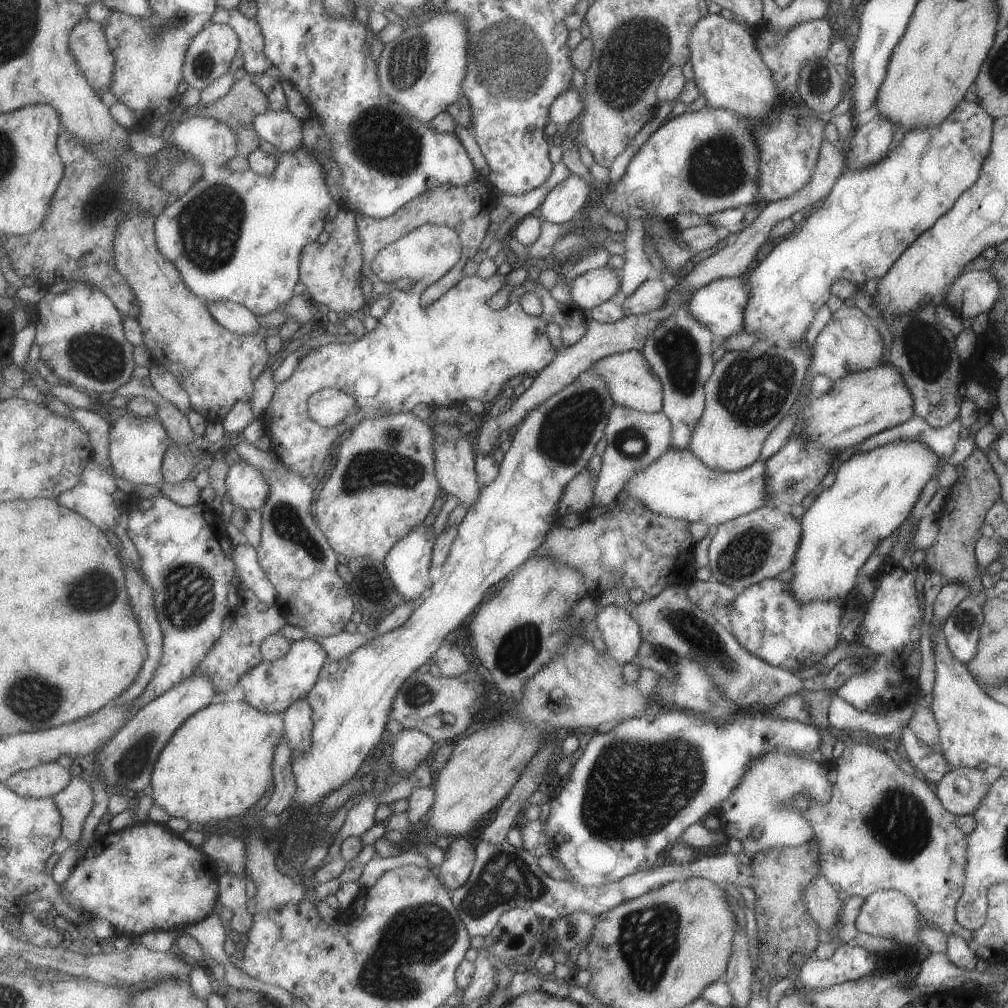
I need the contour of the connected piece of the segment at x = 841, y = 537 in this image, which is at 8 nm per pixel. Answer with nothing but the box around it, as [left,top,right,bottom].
[790,439,939,603]

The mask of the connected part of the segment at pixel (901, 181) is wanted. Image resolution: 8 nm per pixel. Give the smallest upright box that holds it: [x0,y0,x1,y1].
[744,100,993,346]

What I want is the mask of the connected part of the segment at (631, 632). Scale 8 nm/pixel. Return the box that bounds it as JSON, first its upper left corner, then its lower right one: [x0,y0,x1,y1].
[595,607,641,666]

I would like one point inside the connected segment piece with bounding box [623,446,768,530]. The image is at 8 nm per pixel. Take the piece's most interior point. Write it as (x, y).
(678, 485)

